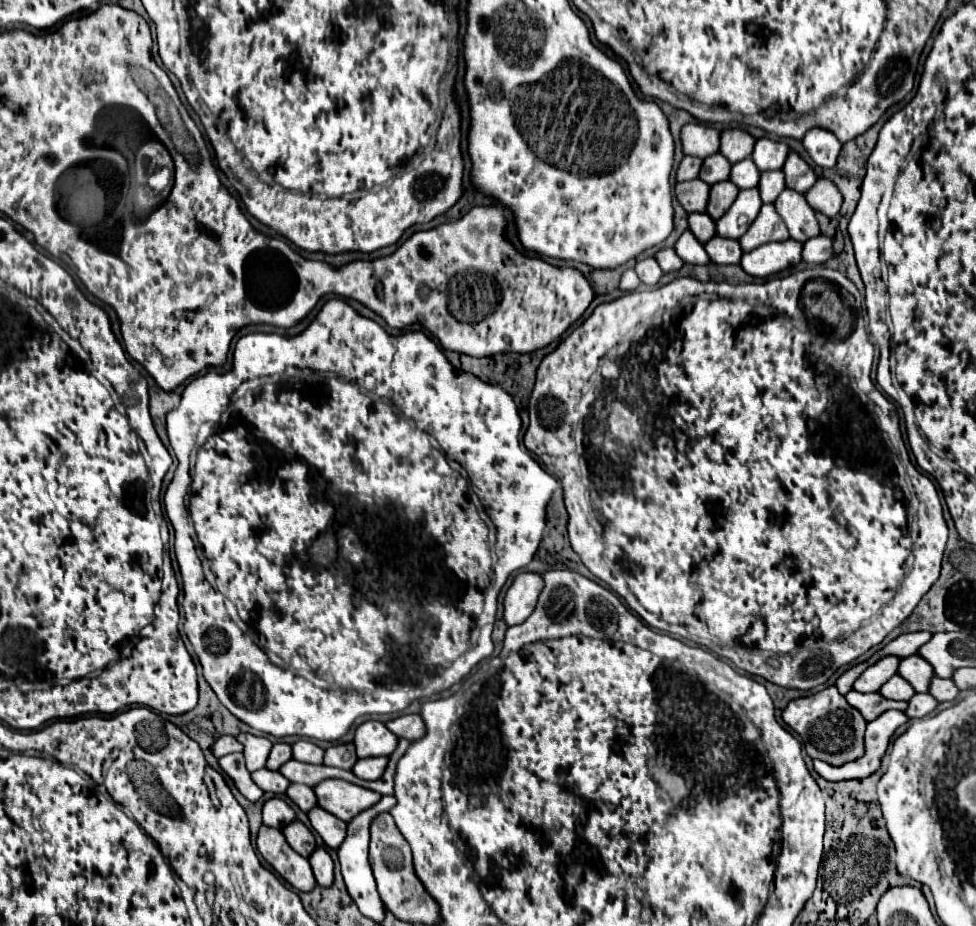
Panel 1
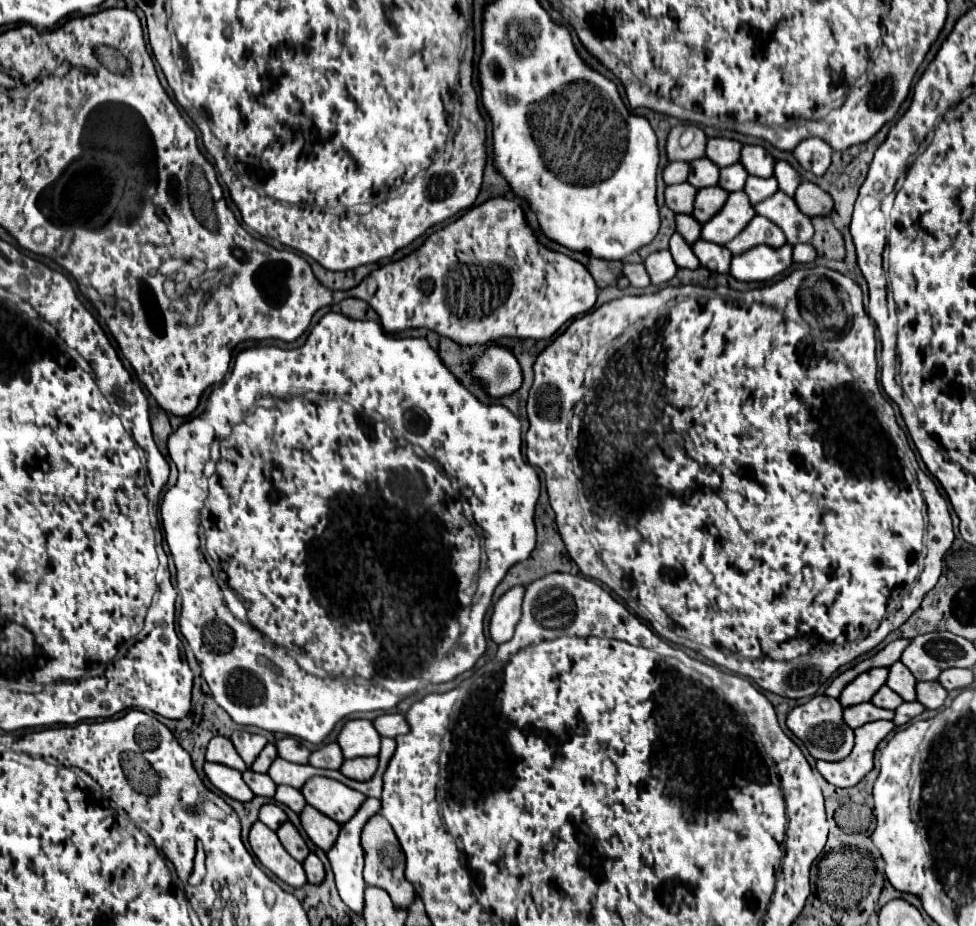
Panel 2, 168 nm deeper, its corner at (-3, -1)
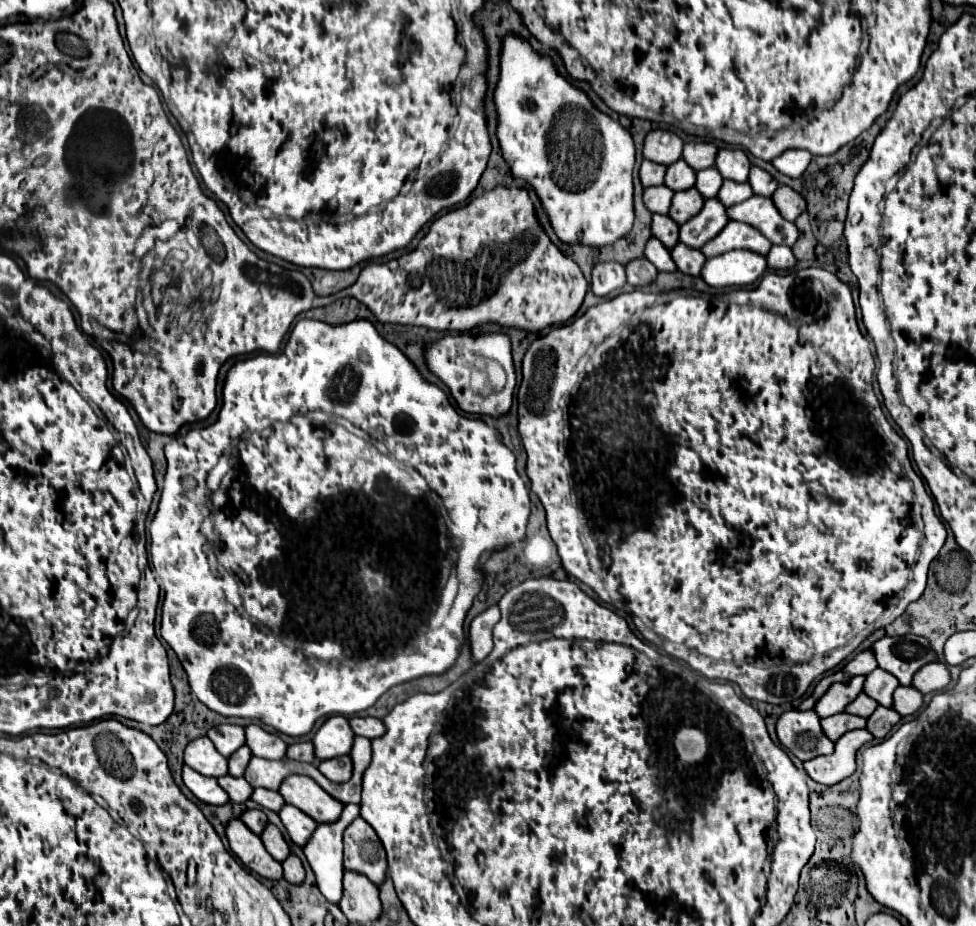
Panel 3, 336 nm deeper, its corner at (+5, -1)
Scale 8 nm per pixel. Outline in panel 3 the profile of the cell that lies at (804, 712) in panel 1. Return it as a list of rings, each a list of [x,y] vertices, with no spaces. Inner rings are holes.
[[[814,709],[786,711],[776,723],[776,733],[778,741],[800,761],[808,761],[816,755],[828,755],[834,751],[834,743],[822,733],[820,719]]]

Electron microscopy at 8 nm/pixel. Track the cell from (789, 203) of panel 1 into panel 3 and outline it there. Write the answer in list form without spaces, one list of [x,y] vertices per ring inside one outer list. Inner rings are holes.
[[[754,195],[742,203],[728,207],[726,213],[732,221],[742,221],[746,225],[752,225],[764,237],[768,237],[768,241],[772,241],[772,243],[792,247],[798,239],[796,225],[786,221],[784,217],[780,217],[780,213],[774,207],[770,197]]]

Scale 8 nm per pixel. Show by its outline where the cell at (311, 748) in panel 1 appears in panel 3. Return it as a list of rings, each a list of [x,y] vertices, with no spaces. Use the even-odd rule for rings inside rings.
[[[258,725],[244,727],[244,735],[246,735],[246,745],[256,757],[264,757],[264,759],[284,759],[286,757],[288,745],[278,735],[268,733]]]

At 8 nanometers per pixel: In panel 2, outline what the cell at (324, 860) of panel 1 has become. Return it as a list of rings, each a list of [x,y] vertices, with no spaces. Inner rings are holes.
[[[310,853],[310,855],[306,857],[306,861],[304,861],[304,871],[306,871],[308,883],[314,883],[314,885],[318,885],[320,881],[324,881],[324,875],[326,875],[326,871],[324,871],[324,865],[322,865],[322,861],[316,857],[316,853]]]

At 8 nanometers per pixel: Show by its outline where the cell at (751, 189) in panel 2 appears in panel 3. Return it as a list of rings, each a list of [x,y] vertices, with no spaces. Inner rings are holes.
[[[724,181],[724,185],[720,187],[720,193],[718,193],[718,199],[724,207],[742,203],[748,197],[752,197],[750,185],[748,183],[736,183],[736,181]]]

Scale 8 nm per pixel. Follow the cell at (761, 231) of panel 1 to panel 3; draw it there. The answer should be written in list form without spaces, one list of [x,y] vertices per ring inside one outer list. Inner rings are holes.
[[[730,221],[712,241],[708,241],[700,251],[706,257],[716,257],[720,253],[732,251],[732,249],[752,249],[754,253],[768,253],[772,243],[762,237],[754,227],[744,225],[740,221]]]

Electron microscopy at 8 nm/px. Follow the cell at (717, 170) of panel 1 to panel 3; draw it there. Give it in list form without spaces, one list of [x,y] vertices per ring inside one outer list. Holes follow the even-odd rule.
[[[684,159],[668,165],[666,175],[664,175],[664,185],[668,185],[668,189],[684,191],[684,189],[694,187],[694,183],[696,183],[696,171],[690,169]]]

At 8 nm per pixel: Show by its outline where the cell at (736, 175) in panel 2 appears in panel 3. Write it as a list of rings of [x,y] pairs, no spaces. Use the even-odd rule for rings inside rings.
[[[714,167],[696,171],[696,189],[704,199],[716,197],[716,193],[720,191],[720,185],[722,185],[722,177]]]

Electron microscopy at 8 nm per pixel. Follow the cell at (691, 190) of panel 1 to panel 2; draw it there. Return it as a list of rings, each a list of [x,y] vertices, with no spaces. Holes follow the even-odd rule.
[[[688,183],[668,185],[666,187],[666,205],[674,213],[692,213],[696,193],[698,193],[698,189],[694,185],[688,185]]]

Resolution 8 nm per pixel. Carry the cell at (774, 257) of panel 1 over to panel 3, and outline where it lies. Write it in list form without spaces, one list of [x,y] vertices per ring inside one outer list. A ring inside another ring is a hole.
[[[728,251],[720,257],[710,257],[704,263],[700,277],[712,287],[744,287],[754,283],[766,271],[766,257],[752,251]]]

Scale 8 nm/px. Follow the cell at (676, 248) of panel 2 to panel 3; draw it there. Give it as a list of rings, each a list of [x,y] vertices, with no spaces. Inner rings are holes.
[[[650,237],[648,245],[644,247],[644,257],[658,269],[658,271],[676,271],[676,265],[670,257],[670,251],[656,239]]]

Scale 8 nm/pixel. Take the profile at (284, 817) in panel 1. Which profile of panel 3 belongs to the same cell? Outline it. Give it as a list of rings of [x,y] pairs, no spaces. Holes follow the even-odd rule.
[[[248,809],[248,811],[244,811],[244,813],[240,815],[240,821],[244,821],[244,825],[246,825],[252,833],[256,833],[256,835],[260,835],[262,829],[266,827],[266,823],[268,823],[266,815],[264,815],[260,809]]]

